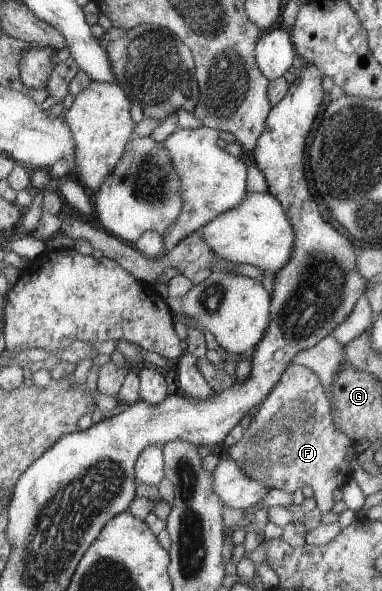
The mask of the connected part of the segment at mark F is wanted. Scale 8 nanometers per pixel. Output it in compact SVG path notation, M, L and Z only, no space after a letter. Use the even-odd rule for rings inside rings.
M291 364L275 389L259 409L252 414L251 424L236 446L224 451L225 458L235 460L243 472L253 479L263 480L271 489L289 493L310 486L323 514L333 509L331 493L351 481L347 452L353 440L338 430L330 396L320 377L311 368Z

